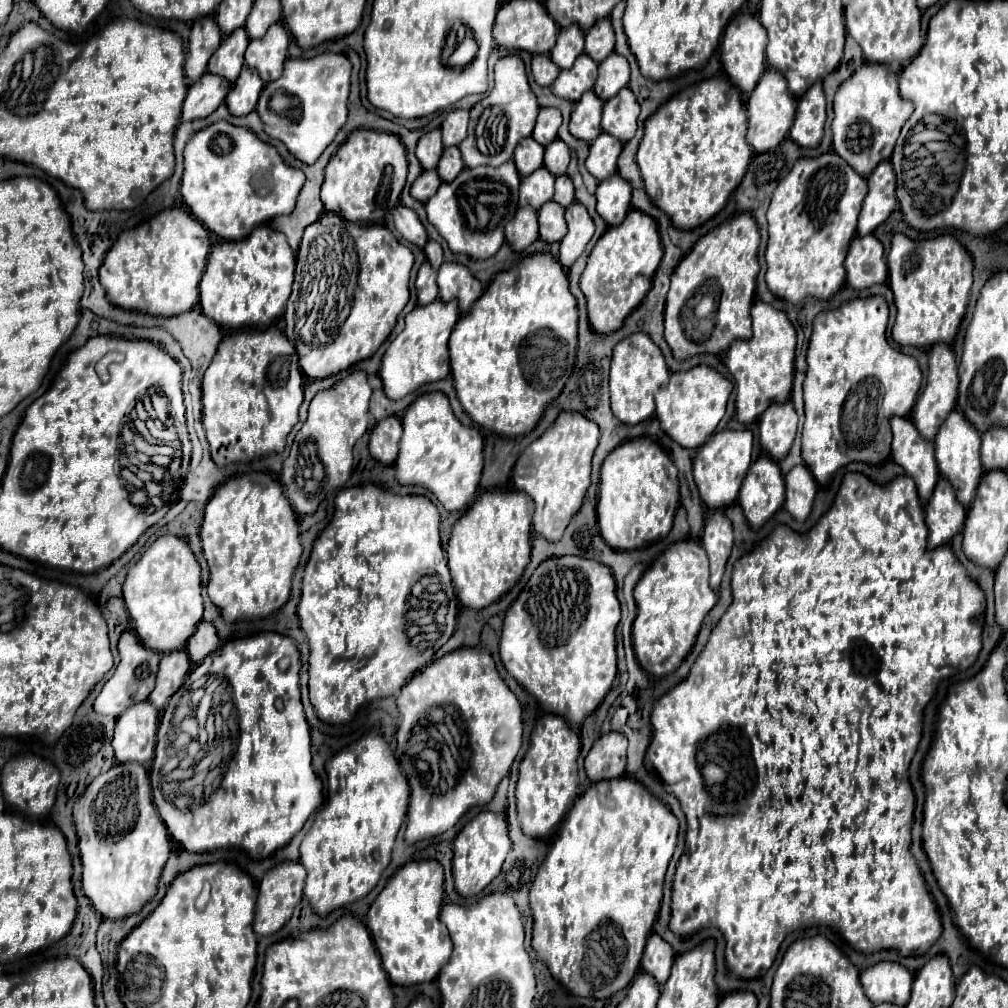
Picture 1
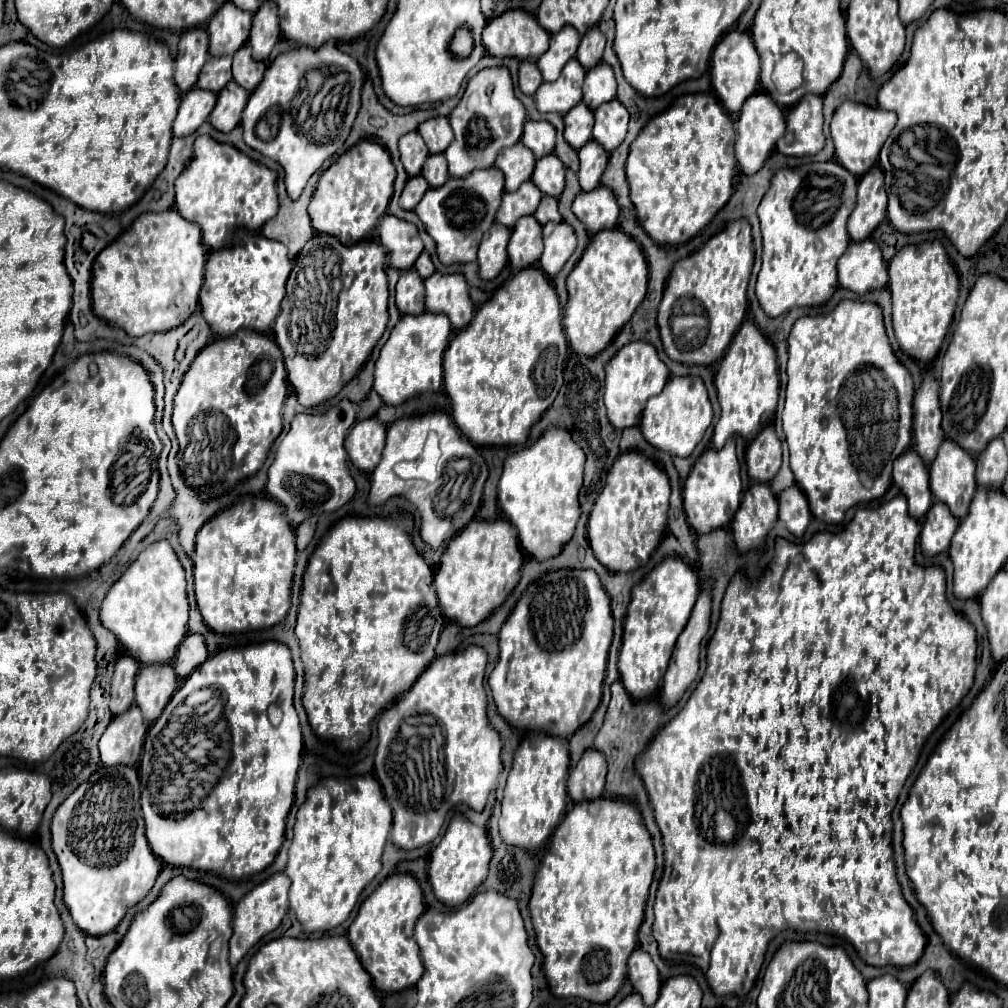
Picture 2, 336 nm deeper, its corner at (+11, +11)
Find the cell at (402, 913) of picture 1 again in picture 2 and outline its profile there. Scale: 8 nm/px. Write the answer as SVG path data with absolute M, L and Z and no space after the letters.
M394 873L386 877L360 905L356 919L348 929L348 939L358 953L362 967L370 973L376 989L388 993L402 991L414 987L422 977L424 965L420 961L418 943L414 941L414 925L422 913L422 889L410 873Z

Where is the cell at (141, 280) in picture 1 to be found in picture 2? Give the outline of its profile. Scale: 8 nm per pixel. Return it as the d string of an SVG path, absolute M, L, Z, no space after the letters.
M176 209L142 213L132 227L94 261L94 313L122 327L130 337L142 337L182 325L182 321L198 309L206 255L198 225L186 221Z

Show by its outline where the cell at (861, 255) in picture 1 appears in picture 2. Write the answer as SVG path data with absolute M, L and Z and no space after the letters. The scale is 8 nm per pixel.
M874 239L850 241L844 255L838 259L838 283L854 293L888 285L888 263L882 259Z

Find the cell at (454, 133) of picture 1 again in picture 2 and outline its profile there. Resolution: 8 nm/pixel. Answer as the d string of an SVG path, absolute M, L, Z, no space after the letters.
M432 117L418 127L418 133L426 141L430 153L442 153L452 141L452 129L446 117Z

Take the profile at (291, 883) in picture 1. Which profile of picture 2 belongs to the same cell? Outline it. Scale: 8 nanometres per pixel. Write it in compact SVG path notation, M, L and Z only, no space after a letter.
M274 873L270 879L266 879L264 883L256 885L252 891L248 891L234 907L234 935L230 939L230 963L236 965L246 951L260 941L264 935L268 935L270 931L274 931L282 917L288 911L288 889L290 889L290 879L286 877L286 873Z

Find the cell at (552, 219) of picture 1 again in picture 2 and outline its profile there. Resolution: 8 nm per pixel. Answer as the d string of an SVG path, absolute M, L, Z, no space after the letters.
M534 215L522 217L514 227L508 245L508 259L514 269L530 267L542 255L542 225L534 219Z

